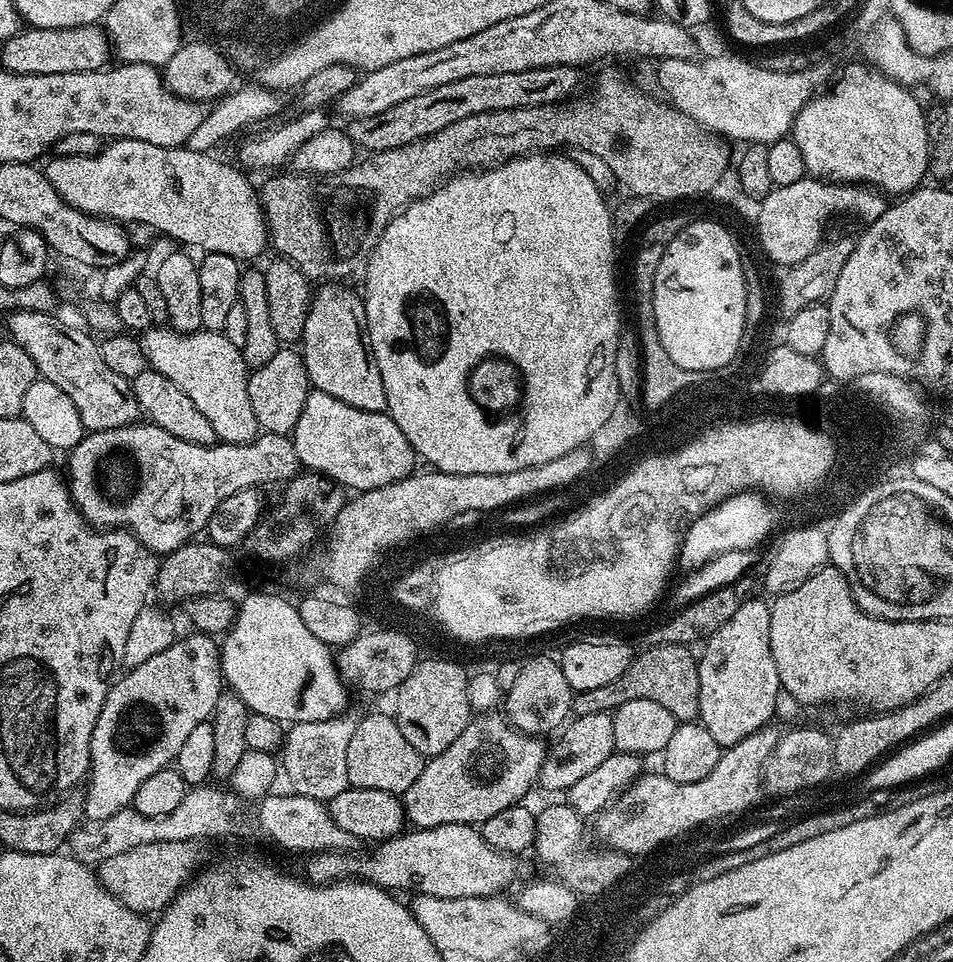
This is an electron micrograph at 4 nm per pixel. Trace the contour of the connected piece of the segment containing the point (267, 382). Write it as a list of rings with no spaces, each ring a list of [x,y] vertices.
[[[280,346],[270,362],[251,369],[248,377],[250,406],[254,406],[256,423],[265,432],[283,436],[292,433],[298,418],[302,418],[302,406],[306,406],[309,391],[303,355],[292,346]]]

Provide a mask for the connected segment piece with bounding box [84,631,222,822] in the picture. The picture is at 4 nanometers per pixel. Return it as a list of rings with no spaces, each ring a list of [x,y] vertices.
[[[193,631],[191,635],[185,640],[177,639],[168,649],[136,668],[127,669],[123,673],[125,676],[109,687],[108,696],[94,726],[94,734],[90,738],[92,766],[86,780],[88,788],[84,797],[84,814],[89,821],[104,820],[129,807],[138,794],[138,788],[151,775],[169,767],[194,726],[205,723],[214,712],[222,693],[220,649],[217,641],[203,632]]]

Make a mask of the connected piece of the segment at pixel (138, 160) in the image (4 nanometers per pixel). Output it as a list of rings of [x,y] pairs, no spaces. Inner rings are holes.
[[[114,140],[105,143],[98,154],[93,156],[52,156],[48,165],[43,165],[42,171],[45,178],[54,186],[54,190],[70,206],[82,210],[88,216],[100,216],[103,220],[114,220],[125,226],[131,224],[145,224],[148,228],[153,228],[156,232],[161,232],[164,236],[169,236],[172,240],[177,240],[177,245],[187,246],[189,249],[201,248],[201,253],[217,252],[218,254],[229,255],[239,262],[252,260],[265,247],[269,247],[269,235],[267,222],[264,218],[264,211],[261,208],[257,185],[252,185],[235,163],[227,164],[224,160],[219,160],[216,154],[211,151],[199,153],[195,150],[188,150],[185,146],[179,148],[163,148],[162,146],[150,146],[150,142],[138,142],[137,140]]]

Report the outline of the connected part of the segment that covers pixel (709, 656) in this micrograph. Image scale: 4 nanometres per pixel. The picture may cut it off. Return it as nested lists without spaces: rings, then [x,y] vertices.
[[[753,598],[742,602],[742,606],[738,606],[738,610],[720,627],[714,635],[708,637],[703,645],[704,653],[699,653],[698,678],[700,679],[700,715],[699,723],[704,725],[706,730],[710,730],[714,742],[720,744],[721,749],[734,746],[738,742],[742,742],[742,738],[746,738],[750,734],[754,734],[760,728],[765,727],[769,723],[768,720],[776,712],[776,699],[782,696],[782,689],[778,678],[778,669],[775,666],[774,656],[765,653],[764,660],[760,661],[756,672],[752,672],[748,676],[748,682],[744,682],[744,630],[751,630],[748,644],[752,648],[760,646],[762,650],[769,649],[769,640],[763,636],[770,628],[771,607],[767,599]]]

